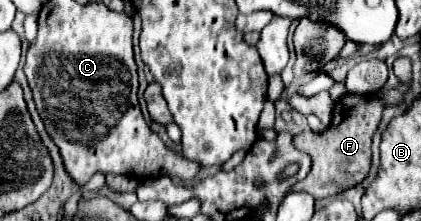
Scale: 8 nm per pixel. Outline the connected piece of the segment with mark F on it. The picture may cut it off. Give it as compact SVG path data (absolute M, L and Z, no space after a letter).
M389 90L385 98L381 98L379 94L373 96L351 96L347 94L343 100L339 100L335 104L335 112L333 112L333 122L331 126L321 132L303 132L299 136L293 138L293 144L297 150L307 152L313 160L313 168L307 174L305 180L297 182L293 186L293 190L303 190L309 192L315 198L329 198L335 196L339 192L343 192L345 188L351 188L355 184L359 184L367 172L369 172L369 164L371 164L371 138L379 126L381 120L381 112L385 106L389 104L399 104L401 102L401 92L399 90Z

